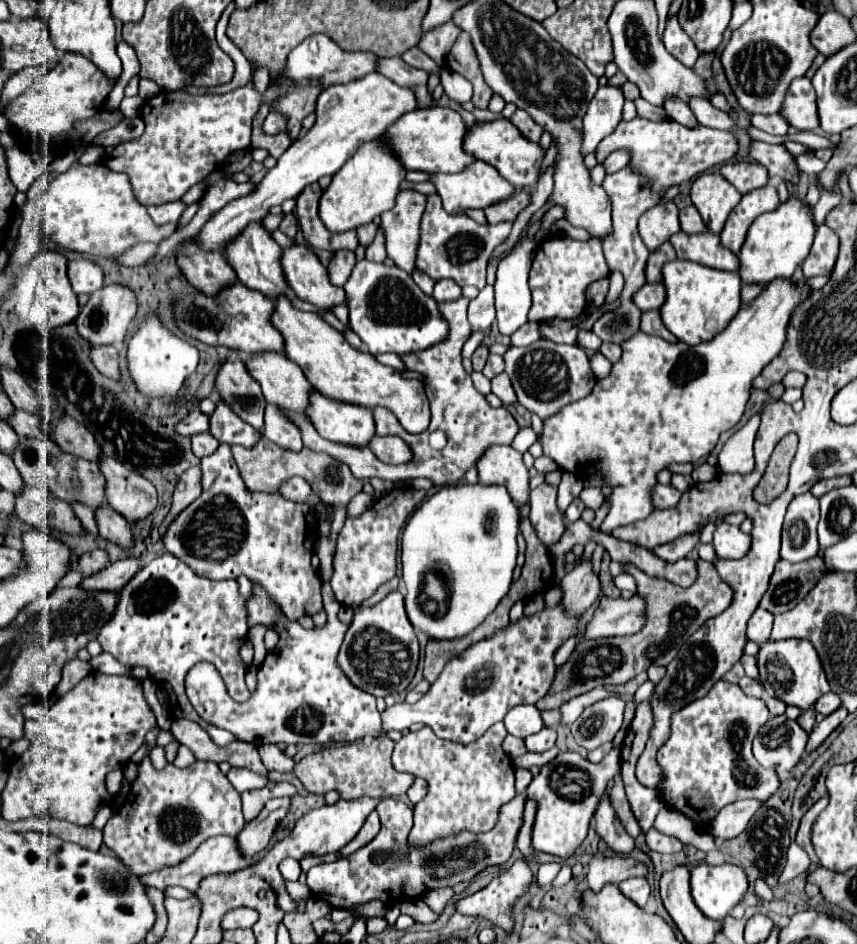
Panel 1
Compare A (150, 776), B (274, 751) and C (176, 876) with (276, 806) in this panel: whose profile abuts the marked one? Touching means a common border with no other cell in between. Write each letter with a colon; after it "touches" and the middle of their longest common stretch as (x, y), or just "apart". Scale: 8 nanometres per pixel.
A: touches (241, 829)
B: apart
C: touches (240, 849)

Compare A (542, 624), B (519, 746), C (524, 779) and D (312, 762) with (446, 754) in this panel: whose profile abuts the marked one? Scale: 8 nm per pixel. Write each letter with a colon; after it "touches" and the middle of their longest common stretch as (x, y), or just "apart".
A: touches (457, 741)
B: touches (503, 748)
C: touches (514, 781)
D: touches (396, 768)

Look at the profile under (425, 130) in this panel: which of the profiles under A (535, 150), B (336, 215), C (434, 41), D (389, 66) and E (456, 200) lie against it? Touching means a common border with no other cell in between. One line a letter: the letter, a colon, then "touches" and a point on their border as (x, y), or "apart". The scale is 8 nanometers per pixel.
A: touches (464, 148)
B: touches (394, 153)
C: apart
D: touches (426, 106)
E: touches (454, 173)

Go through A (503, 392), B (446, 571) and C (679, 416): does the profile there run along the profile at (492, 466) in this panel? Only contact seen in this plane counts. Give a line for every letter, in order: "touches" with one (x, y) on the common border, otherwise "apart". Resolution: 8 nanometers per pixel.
A: apart
B: touches (502, 487)
C: touches (515, 449)

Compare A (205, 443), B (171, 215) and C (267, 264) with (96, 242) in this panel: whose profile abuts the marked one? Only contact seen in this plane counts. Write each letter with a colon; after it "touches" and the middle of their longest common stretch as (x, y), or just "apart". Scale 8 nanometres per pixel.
A: apart
B: touches (153, 219)
C: apart

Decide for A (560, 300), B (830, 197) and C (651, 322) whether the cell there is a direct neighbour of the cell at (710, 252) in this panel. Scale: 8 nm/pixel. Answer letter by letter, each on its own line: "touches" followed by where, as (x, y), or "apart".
A: apart
B: apart
C: apart

